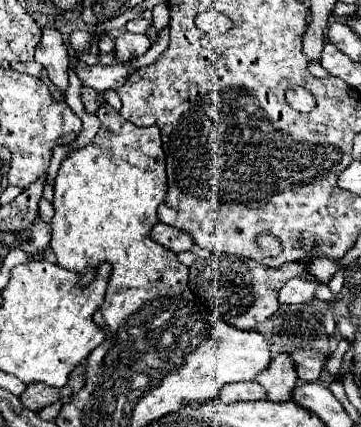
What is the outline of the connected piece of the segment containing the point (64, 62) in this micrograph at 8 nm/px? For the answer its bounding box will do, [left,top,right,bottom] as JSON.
[35,28,69,94]

